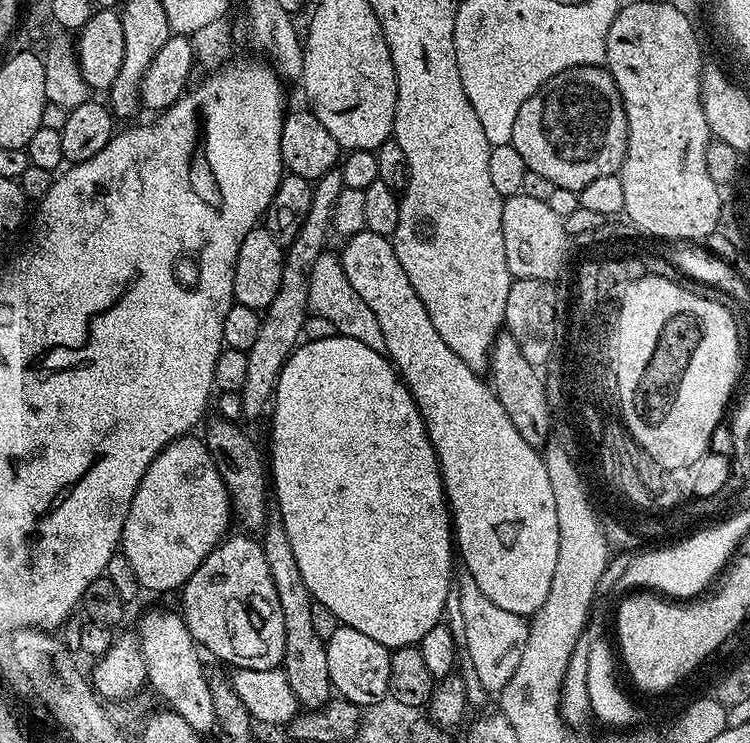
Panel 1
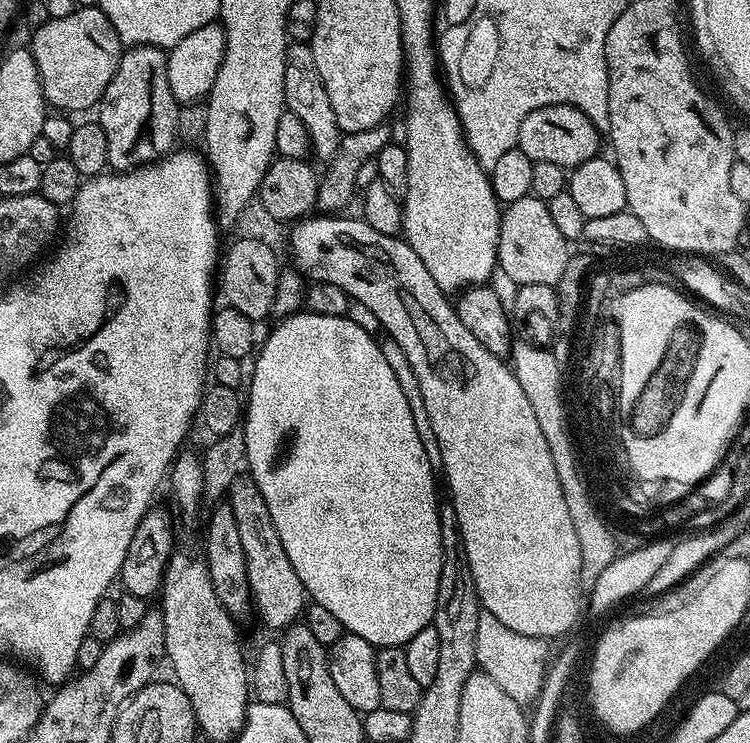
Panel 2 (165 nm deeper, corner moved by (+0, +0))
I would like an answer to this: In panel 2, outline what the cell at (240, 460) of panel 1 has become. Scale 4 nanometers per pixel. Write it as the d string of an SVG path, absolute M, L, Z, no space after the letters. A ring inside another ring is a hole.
M242 474L228 487L226 503L230 510L234 510L234 522L242 541L242 554L246 554L246 578L254 612L260 615L261 622L268 628L289 628L301 619L305 611L306 593L302 578L298 578L298 570L294 570L286 554L286 546L282 546L282 538L278 538L278 529L274 526L274 518L270 518L262 490L258 490L251 475Z

